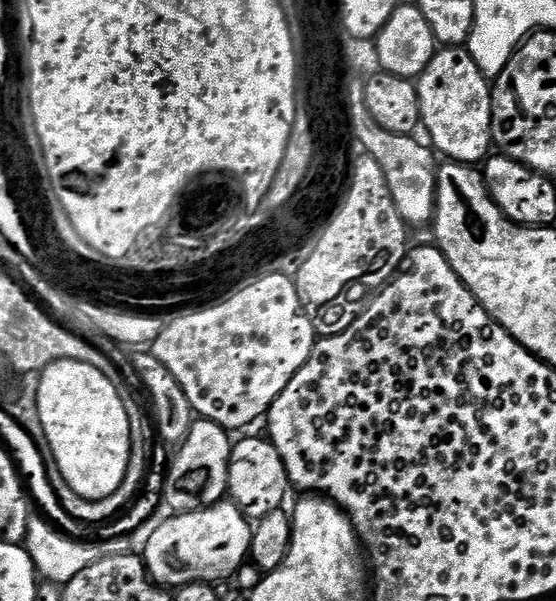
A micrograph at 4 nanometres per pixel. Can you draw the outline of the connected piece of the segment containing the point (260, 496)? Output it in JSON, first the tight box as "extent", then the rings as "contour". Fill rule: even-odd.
{"extent":[226,436,292,519],"contour":[[[262,436],[246,437],[243,441],[233,442],[226,488],[229,500],[237,505],[244,516],[261,519],[287,504],[286,492],[291,492],[292,486],[286,474],[284,459],[280,459],[280,451],[276,451],[273,443]]]}

